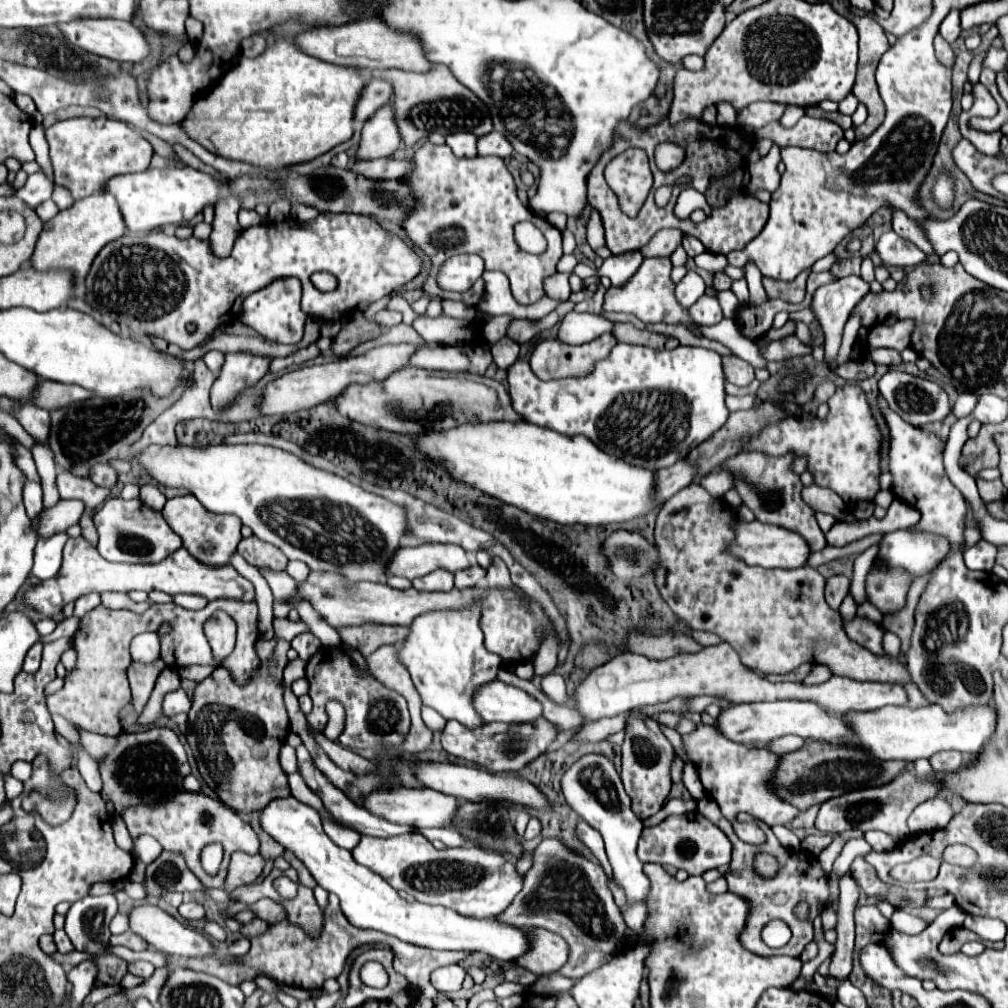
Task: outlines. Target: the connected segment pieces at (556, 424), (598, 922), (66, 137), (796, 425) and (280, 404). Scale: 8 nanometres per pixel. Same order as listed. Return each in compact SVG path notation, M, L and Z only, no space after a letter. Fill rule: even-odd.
M617 343L611 349L609 357L597 361L595 369L587 377L541 381L535 377L535 373L531 373L529 363L517 361L515 365L509 367L507 383L513 409L525 421L553 429L563 435L585 435L605 453L625 459L631 465L659 471L679 461L679 457L685 457L685 453L689 453L693 447L709 439L727 421L729 411L725 407L723 379L725 377L721 367L721 355L711 349L679 345L671 351L669 349L659 351L643 345Z
M557 837L543 839L531 855L533 865L523 875L521 893L515 895L515 901L511 901L511 905L497 917L509 925L535 925L559 933L571 949L567 965L559 971L561 975L583 977L617 955L615 947L619 939L629 937L631 941L637 941L637 935L625 925L623 915L613 901L607 887L607 875L599 863L571 851Z
M73 117L45 129L55 183L67 187L75 199L97 193L115 175L145 171L151 161L151 143L123 121L109 117Z
M853 383L835 391L829 399L829 415L825 419L797 419L789 415L783 421L767 425L767 429L751 437L741 451L761 451L771 453L773 457L791 451L795 457L807 457L807 471L813 475L815 485L829 487L841 495L846 507L852 510L858 501L873 501L879 493L879 449L881 431L867 393Z
M381 345L365 355L359 357L341 357L333 363L325 365L313 365L313 367L301 367L297 371L285 373L283 377L277 377L275 381L267 383L261 391L261 415L283 415L283 413L295 413L301 409L311 409L319 403L325 403L329 399L335 399L347 385L351 383L369 383L369 381L383 381L393 371L407 367L409 357L413 351L417 351L417 345Z

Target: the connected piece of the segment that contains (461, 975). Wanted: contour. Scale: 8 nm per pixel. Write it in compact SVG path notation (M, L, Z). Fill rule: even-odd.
M447 965L433 971L431 985L443 993L455 993L461 989L463 979L465 979L465 971L461 965Z

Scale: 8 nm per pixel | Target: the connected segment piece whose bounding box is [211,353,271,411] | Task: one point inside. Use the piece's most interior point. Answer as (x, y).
(240, 369)

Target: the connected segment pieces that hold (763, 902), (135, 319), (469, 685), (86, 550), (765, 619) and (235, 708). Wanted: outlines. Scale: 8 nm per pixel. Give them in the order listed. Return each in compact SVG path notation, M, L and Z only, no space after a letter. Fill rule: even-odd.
M711 797L699 799L699 801L697 801L697 811L699 811L703 817L707 817L713 825L717 825L717 827L729 837L729 841L733 843L733 857L731 857L731 863L729 863L729 871L725 873L727 887L729 887L727 891L729 891L729 893L735 893L737 897L743 897L743 899L751 905L751 913L749 913L749 917L747 917L747 925L743 927L743 933L739 935L741 945L743 945L747 951L757 953L757 955L765 955L765 957L769 957L769 955L799 957L799 955L803 953L805 945L807 945L811 939L814 939L814 927L811 921L819 915L819 909L825 907L825 905L831 901L829 877L827 877L827 873L823 873L823 869L821 869L821 865L819 865L819 861L817 861L817 857L807 857L803 851L789 851L789 849L785 849L785 847L777 841L777 837L771 833L771 827L769 827L769 825L763 825L763 821L757 823L757 825L763 829L763 833L765 833L765 837L767 837L765 843L761 843L761 845L751 845L751 843L741 841L741 839L735 835L733 825L721 815L719 805L715 805L715 801L711 801ZM759 851L761 851L761 853L771 853L771 855L775 855L775 857L779 859L779 865L781 865L781 867L779 867L779 873L777 873L775 879L761 879L759 875L755 875L755 871L753 871L753 867L751 867L751 861L753 861L755 853L759 853ZM799 901L807 901L807 903L809 903L809 907L811 907L811 921L799 921L799 919L795 917L793 909L795 909L795 905L797 905ZM771 919L783 919L783 921L791 927L791 931L793 931L791 941L789 941L785 947L781 947L781 949L769 949L769 947L763 943L763 939L761 939L761 929L763 929L763 925L765 925L767 921L771 921Z
M319 213L313 221L285 219L279 223L261 223L251 229L243 229L237 237L231 255L215 257L211 253L209 239L177 239L175 235L165 235L163 231L149 231L145 235L123 235L119 241L111 241L99 251L91 265L91 273L85 279L85 301L99 313L109 315L119 325L129 327L133 339L161 337L175 343L181 349L193 349L203 343L221 323L235 321L241 311L241 303L247 295L267 287L275 279L297 277L303 287L301 309L323 321L339 321L345 313L355 309L359 303L373 303L383 295L399 291L407 281L411 281L421 271L421 259L415 255L409 243L401 241L397 235L385 231L371 217L359 217L355 213ZM325 271L335 275L337 287L333 291L321 293L313 283L311 275ZM187 323L197 323L195 333L187 333Z
M471 605L471 609L443 609L415 617L409 625L409 635L397 645L397 655L407 667L423 705L429 705L445 719L457 719L467 727L483 725L473 709L473 691L479 685L493 681L503 661L501 657L495 657L495 653L487 653L483 645L479 605Z
M73 537L65 543L63 549L63 565L57 573L57 577L41 581L39 585L33 585L25 597L23 605L35 609L37 613L43 613L47 617L59 613L69 601L77 601L85 593L103 593L103 591L121 591L129 593L133 589L139 591L163 591L169 595L179 593L193 593L201 595L207 601L215 599L237 599L237 601L255 601L255 589L251 581L241 577L233 565L203 565L201 561L195 561L195 557L189 555L185 547L163 559L159 565L129 565L129 563L111 563L99 555L99 551L85 539L85 537Z
M691 483L687 489L681 489L679 493L675 493L675 497L671 497L669 501L663 503L663 507L661 507L659 515L657 515L657 527L655 527L655 545L659 547L659 559L661 559L659 569L655 571L655 585L657 585L659 593L661 593L661 597L667 601L667 605L673 609L673 613L675 613L677 617L685 619L685 621L691 625L693 631L695 631L695 629L711 631L711 633L717 633L717 635L721 637L721 641L727 641L727 643L735 645L735 649L739 649L739 653L741 653L743 663L745 663L747 667L751 667L751 669L761 671L761 673L779 673L779 675L783 675L783 673L789 673L789 671L797 669L801 663L825 663L825 665L833 671L833 675L845 675L845 677L855 679L855 681L887 681L887 683L905 683L905 681L911 681L907 669L905 669L897 659L887 659L887 657L883 657L883 655L869 653L869 649L863 649L859 643L851 641L851 639L845 635L839 611L831 609L831 607L825 603L825 597L823 597L825 577L823 577L817 569L813 569L813 567L809 567L809 565L805 565L803 569L785 569L785 571L783 571L783 569L763 569L763 567L751 567L751 565L747 565L747 563L735 559L733 555L729 555L729 553L727 553L727 545L729 545L729 543L733 541L733 537L735 537L735 533L733 533L733 529L731 529L731 521L735 521L735 511L733 511L733 507L727 505L725 501L713 499L713 497L711 497L701 485L697 485L697 483Z
M279 641L273 659L261 663L261 669L245 687L237 687L229 671L221 667L203 679L193 695L193 707L187 719L187 743L193 749L205 783L235 811L257 811L273 797L291 795L287 775L279 765L279 749L289 733L283 689L279 687L279 675L287 665L287 651L289 643Z

